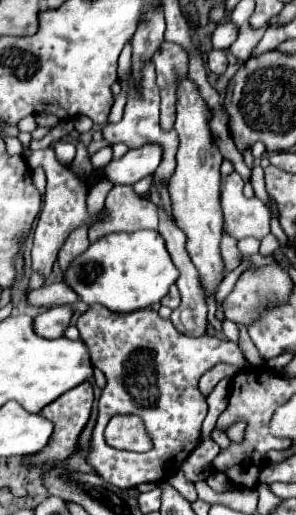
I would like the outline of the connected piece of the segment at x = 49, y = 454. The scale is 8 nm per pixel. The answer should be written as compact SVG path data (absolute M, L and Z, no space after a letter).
M83 382L83 384L75 386L75 388L71 388L69 392L59 396L55 402L47 404L39 414L43 418L47 418L49 422L53 422L53 434L51 434L51 438L49 438L49 442L47 442L47 446L43 450L39 450L33 456L23 458L23 466L35 466L35 464L45 464L45 462L65 462L67 458L77 454L79 436L81 436L83 428L89 422L91 406L93 406L93 388L91 388L89 382Z

